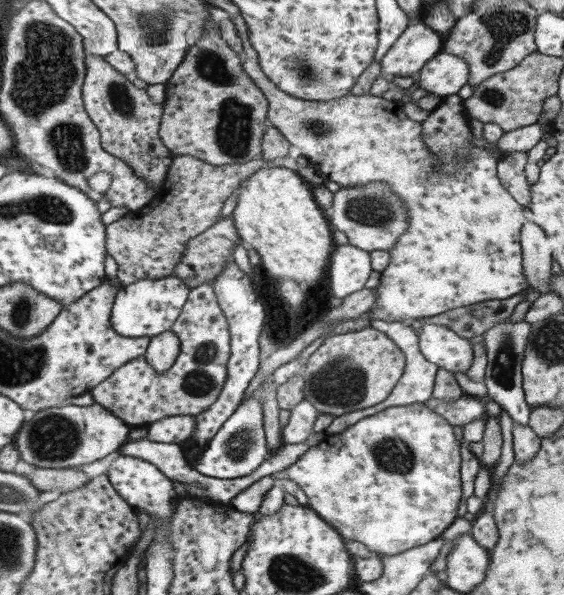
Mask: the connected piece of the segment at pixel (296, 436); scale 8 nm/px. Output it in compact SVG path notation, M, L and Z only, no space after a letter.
M303 400L290 411L290 419L284 427L284 441L287 445L305 443L316 434L315 425L320 412L309 402Z

